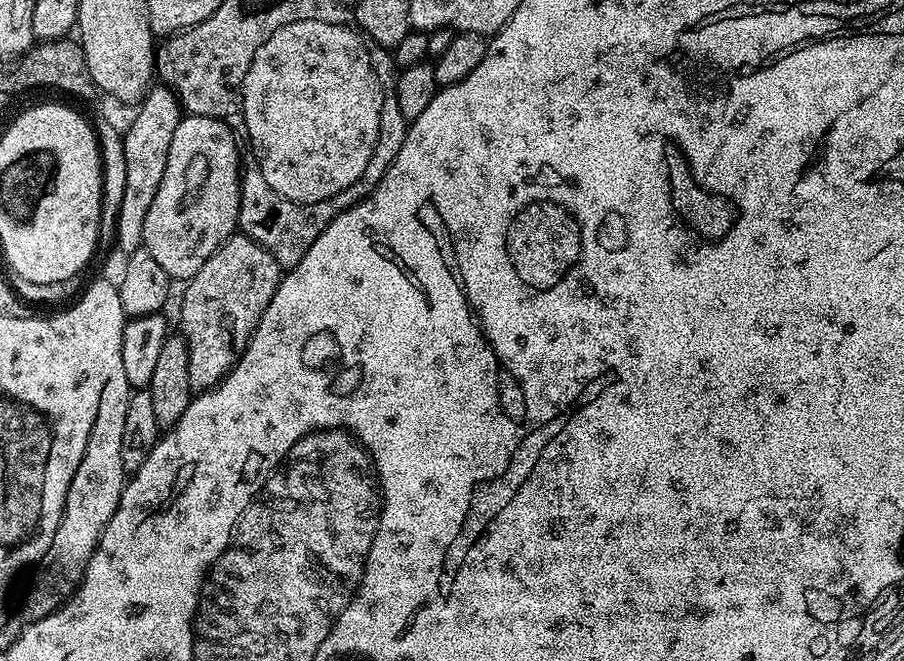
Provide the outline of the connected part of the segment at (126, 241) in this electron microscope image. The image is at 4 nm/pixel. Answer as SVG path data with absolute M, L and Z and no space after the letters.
M168 86L149 88L148 95L140 101L135 112L136 117L129 122L128 129L125 127L122 132L126 154L126 190L122 190L122 206L118 210L116 243L119 251L122 250L121 253L124 254L141 247L146 213L150 211L150 202L154 202L154 194L158 194L162 174L166 174L170 142L174 139L174 130L178 130L178 122L182 119L180 99Z

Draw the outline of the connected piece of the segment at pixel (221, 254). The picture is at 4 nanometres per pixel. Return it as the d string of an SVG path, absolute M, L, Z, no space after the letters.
M233 234L183 285L178 332L188 347L192 389L215 388L227 376L246 350L281 279L280 264L265 248L249 236Z

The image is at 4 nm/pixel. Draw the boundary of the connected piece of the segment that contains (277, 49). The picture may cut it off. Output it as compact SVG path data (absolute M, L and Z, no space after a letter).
M317 20L283 24L278 30L274 30L274 34L270 34L270 38L266 38L266 42L262 42L262 46L258 46L254 54L254 62L250 62L250 70L246 70L244 85L240 88L244 107L243 131L248 132L248 140L252 143L252 152L256 155L255 167L262 174L262 178L266 178L266 186L270 186L270 190L274 190L279 196L295 204L322 202L346 190L354 182L366 178L366 170L370 158L373 157L374 146L378 144L378 122L382 122L382 98L384 97L382 86L378 82L378 74L374 74L369 45L362 39L359 31L351 32L350 29L348 24L331 24Z

